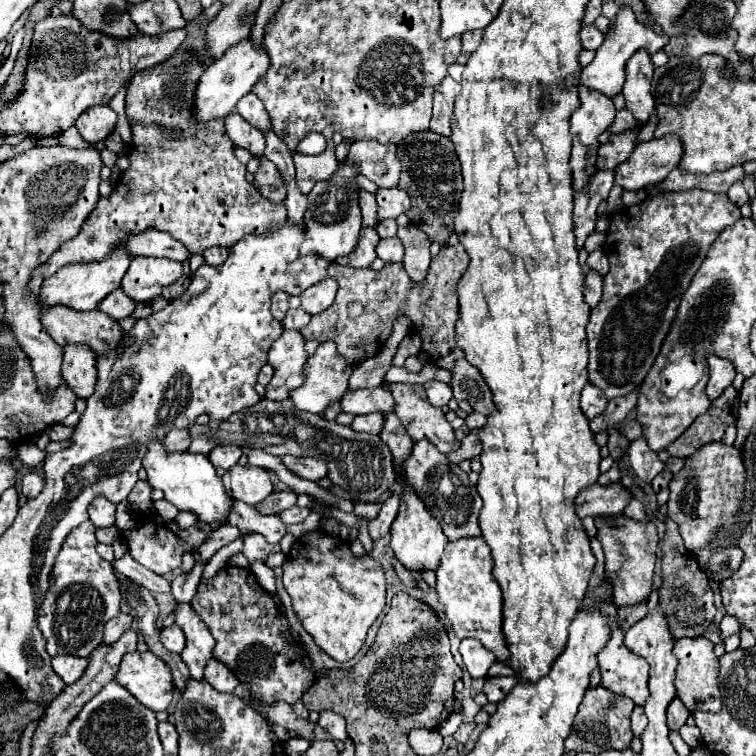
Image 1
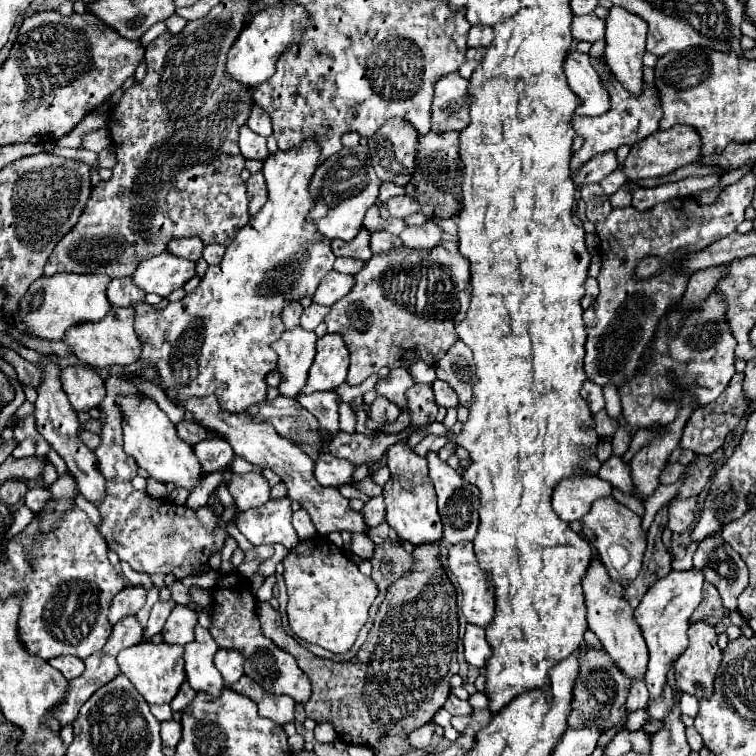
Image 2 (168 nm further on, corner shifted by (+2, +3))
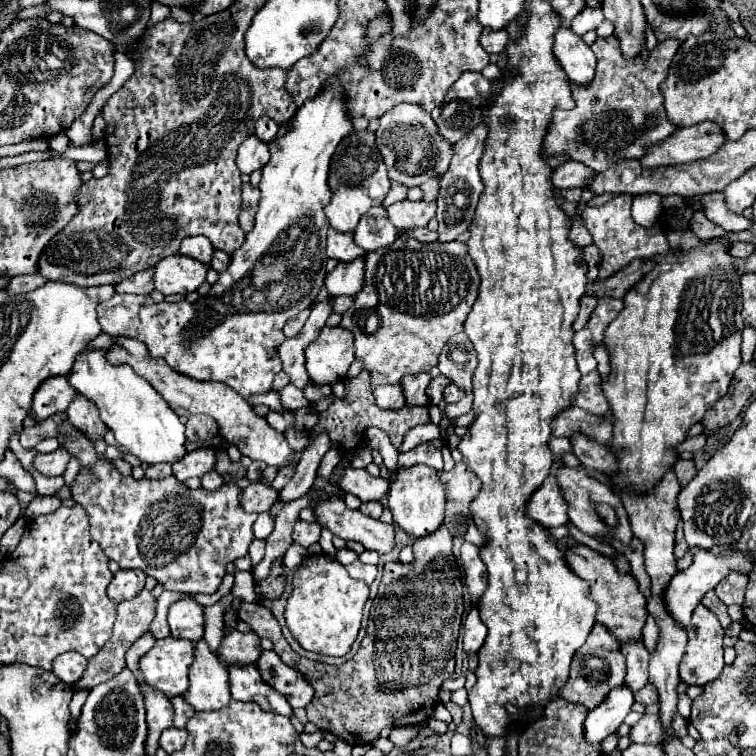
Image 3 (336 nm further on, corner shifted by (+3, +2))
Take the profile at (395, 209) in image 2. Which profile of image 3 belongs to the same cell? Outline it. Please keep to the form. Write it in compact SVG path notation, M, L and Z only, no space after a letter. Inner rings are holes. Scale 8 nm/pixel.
M402 200L388 206L388 218L400 232L426 226L434 216L434 212L436 212L436 202L428 204L428 202Z

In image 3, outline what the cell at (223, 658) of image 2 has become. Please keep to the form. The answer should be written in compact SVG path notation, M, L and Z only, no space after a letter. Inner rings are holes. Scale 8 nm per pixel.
M230 632L224 636L222 644L220 644L220 656L222 660L230 666L230 664L250 664L258 660L258 654L262 654L262 646L260 646L260 636L256 636L254 632Z

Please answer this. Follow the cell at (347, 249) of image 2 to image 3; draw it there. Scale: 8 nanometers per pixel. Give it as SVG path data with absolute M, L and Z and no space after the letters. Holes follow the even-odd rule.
M328 230L328 258L334 258L338 262L352 262L354 258L364 256L366 252L354 244L352 232L338 232L338 230Z

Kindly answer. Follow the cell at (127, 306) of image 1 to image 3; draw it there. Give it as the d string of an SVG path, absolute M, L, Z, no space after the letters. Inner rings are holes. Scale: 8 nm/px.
M154 268L142 270L126 280L122 280L116 286L116 292L128 292L128 294L150 294L154 290Z

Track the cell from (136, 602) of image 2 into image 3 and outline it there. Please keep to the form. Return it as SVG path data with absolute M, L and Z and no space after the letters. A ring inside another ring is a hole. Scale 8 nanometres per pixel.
M118 570L108 586L108 596L114 602L130 600L144 588L144 580L146 574L142 574L142 570Z

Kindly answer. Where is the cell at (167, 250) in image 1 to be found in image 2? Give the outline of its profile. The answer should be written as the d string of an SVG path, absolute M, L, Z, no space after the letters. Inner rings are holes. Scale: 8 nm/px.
M191 237L191 239L171 239L167 243L167 251L177 255L177 257L183 257L183 259L189 259L189 261L197 261L203 253L203 241L197 239L197 237Z

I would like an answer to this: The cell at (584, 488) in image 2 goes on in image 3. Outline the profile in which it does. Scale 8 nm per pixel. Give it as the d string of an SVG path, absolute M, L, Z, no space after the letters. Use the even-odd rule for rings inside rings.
M548 476L542 486L530 496L526 504L526 516L542 528L562 526L568 522L568 506L554 476Z

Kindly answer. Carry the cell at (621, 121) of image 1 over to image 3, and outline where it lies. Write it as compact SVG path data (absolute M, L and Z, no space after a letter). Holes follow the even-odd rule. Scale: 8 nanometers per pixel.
M616 34L596 38L592 44L592 52L596 54L594 82L590 82L590 86L574 86L574 82L570 82L576 106L572 110L554 110L544 136L542 156L566 154L570 160L581 162L600 173L619 159L642 158L650 146L666 140L676 126L666 118L660 84L666 80L670 62L680 44L682 42L678 40L658 42L646 60L640 54L634 60L626 60L618 48ZM608 140L620 140L620 158L612 157L616 152Z

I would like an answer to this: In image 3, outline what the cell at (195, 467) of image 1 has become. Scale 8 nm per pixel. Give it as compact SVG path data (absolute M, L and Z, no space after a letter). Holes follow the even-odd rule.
M90 350L80 354L80 360L74 362L74 368L68 374L68 384L100 410L102 422L114 432L114 438L124 450L138 456L144 464L158 462L176 462L186 454L184 450L184 424L180 418L166 406L166 400L142 380L128 364L114 366L106 360L108 350Z

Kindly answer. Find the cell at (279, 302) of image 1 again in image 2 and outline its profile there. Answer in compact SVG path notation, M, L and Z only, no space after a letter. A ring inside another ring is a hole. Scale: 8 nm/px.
M295 301L287 303L287 307L285 307L285 309L283 309L283 313L281 313L281 319L283 319L283 323L285 323L285 327L287 327L287 329L293 329L293 327L297 327L297 325L299 325L301 311L303 311L303 307L301 307L299 303L295 303Z

